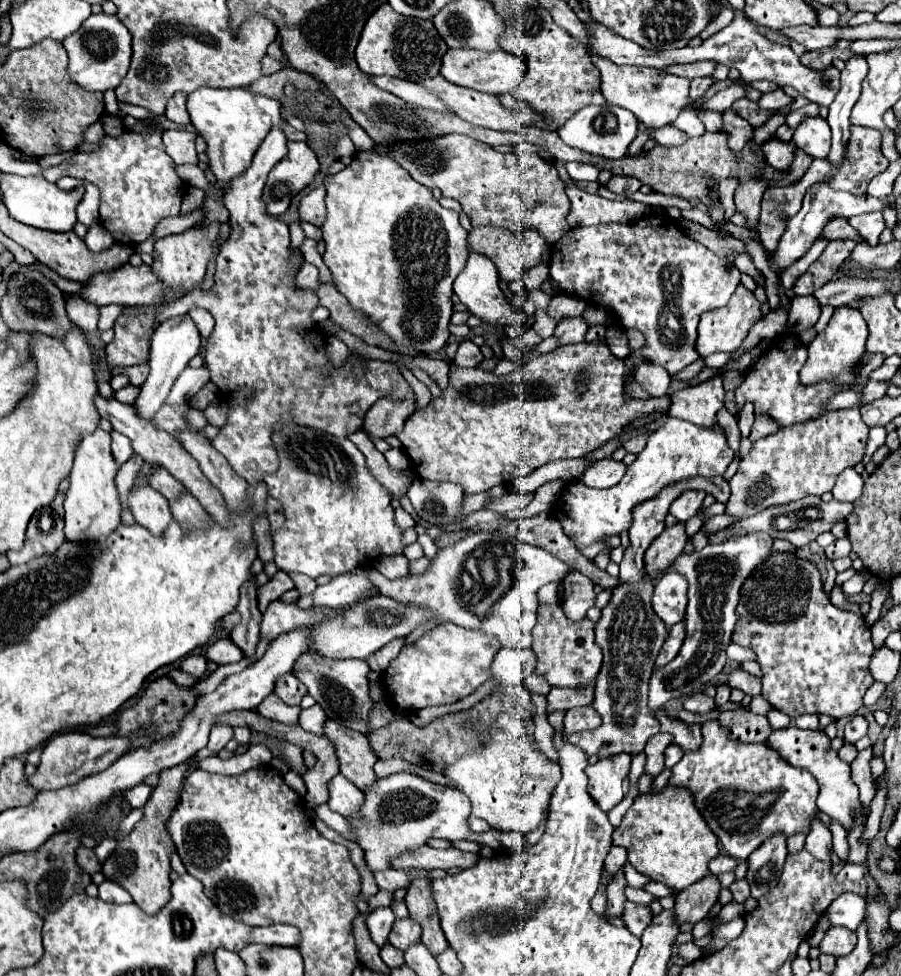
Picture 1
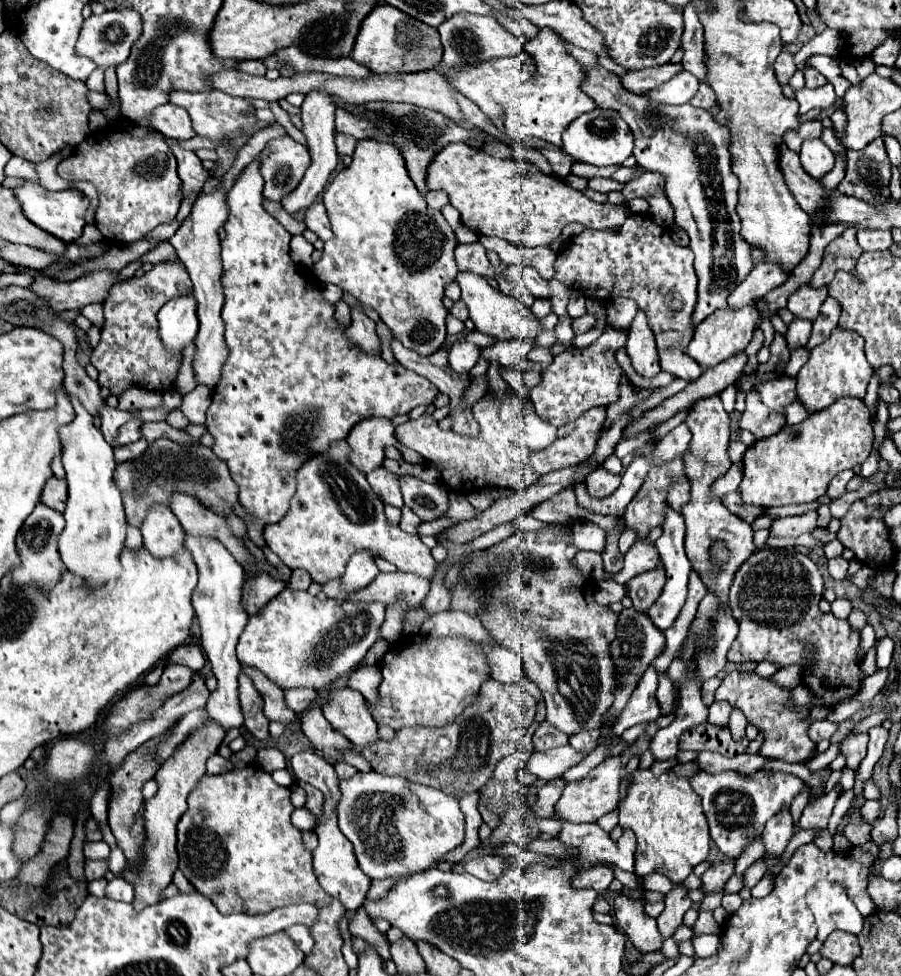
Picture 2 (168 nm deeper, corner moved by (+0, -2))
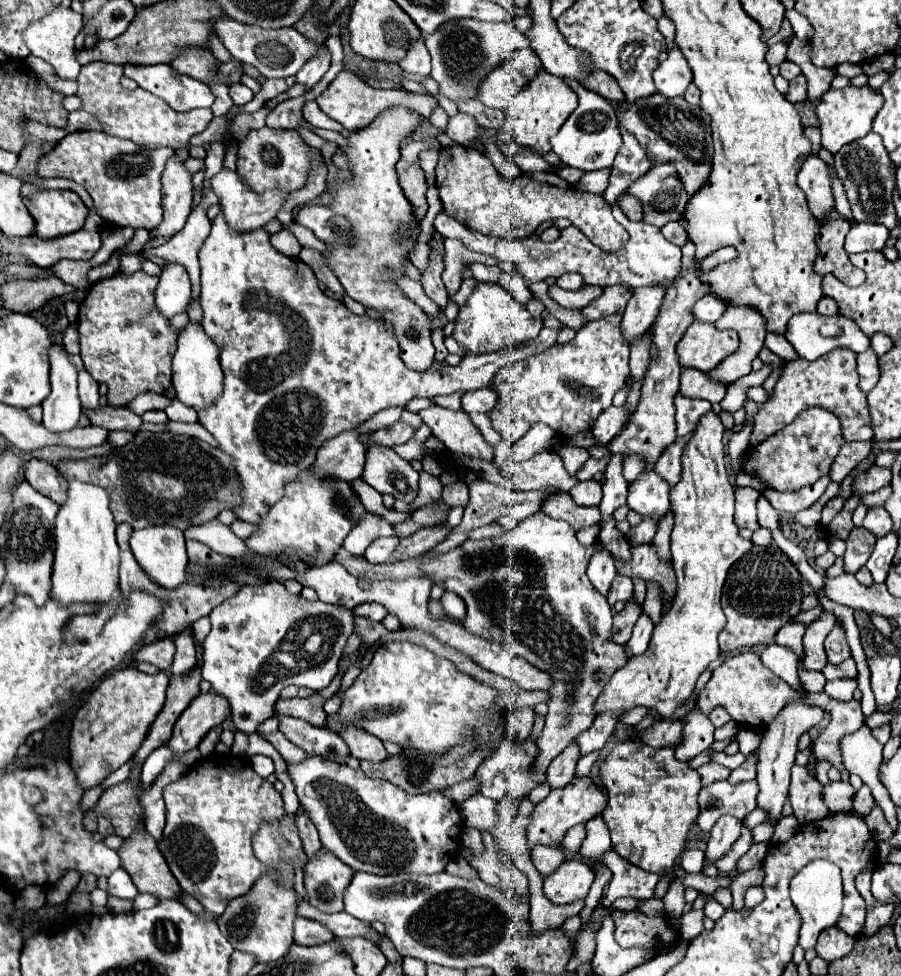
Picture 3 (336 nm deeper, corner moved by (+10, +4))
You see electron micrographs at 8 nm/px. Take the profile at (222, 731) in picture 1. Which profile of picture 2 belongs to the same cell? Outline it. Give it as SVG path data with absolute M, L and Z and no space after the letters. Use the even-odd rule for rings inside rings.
M185 534L185 548L193 554L193 560L199 570L199 584L193 592L193 608L201 624L203 650L207 652L207 658L213 666L213 674L217 678L217 690L211 692L207 700L207 710L209 710L209 716L221 728L225 730L239 728L243 724L243 714L241 714L239 698L237 698L237 676L241 672L241 664L237 660L235 648L245 628L245 622L249 620L249 614L241 606L245 572L237 564L237 560L229 554L229 550L213 536Z

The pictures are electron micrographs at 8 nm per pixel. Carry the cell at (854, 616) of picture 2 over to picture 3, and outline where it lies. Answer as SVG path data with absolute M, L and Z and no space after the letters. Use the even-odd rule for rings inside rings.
M835 626L829 632L829 636L825 640L825 650L827 650L831 664L839 664L851 656L851 650L849 650L849 644L845 640L845 632L841 626Z

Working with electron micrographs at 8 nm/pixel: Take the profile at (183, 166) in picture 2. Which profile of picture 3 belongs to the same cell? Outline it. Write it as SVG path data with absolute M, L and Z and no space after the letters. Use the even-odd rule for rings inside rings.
M175 156L169 158L163 172L163 222L149 234L151 238L171 238L177 234L191 212L191 174Z

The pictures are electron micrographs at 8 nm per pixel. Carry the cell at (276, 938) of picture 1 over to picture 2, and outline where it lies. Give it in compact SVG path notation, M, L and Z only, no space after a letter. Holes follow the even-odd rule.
M293 924L293 926L289 926L285 932L287 932L287 936L289 936L305 954L311 952L311 948L313 948L313 938L311 938L307 926L303 926L303 924Z

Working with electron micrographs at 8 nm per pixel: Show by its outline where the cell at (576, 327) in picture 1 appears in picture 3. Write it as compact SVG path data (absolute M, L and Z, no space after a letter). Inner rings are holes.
M615 284L615 288L605 288L603 294L583 308L583 316L587 320L599 320L609 314L623 314L627 300L631 298L633 288L623 288L623 284Z

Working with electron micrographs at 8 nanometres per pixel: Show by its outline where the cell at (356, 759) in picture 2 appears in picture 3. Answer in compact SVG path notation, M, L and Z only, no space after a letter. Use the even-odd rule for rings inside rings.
M279 716L279 720L279 730L285 734L285 738L293 742L297 748L303 748L307 754L327 756L333 752L339 756L349 756L349 748L343 742L343 738L331 732L329 728L317 728L301 718L291 716Z

